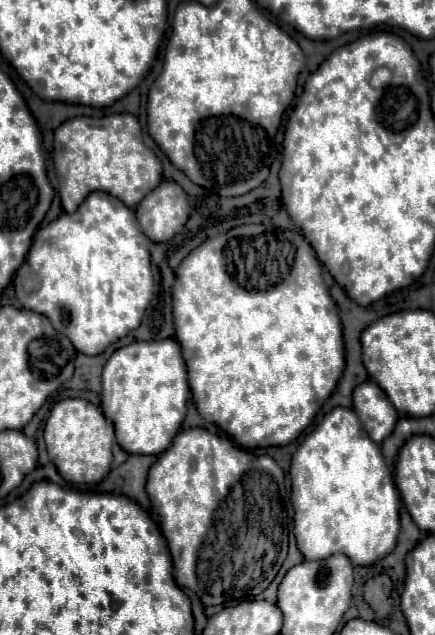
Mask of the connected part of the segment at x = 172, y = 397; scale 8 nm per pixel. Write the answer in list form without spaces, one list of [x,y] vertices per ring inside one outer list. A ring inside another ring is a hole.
[[[175,339],[135,341],[117,349],[103,367],[101,383],[101,407],[115,425],[121,449],[133,455],[161,455],[177,435],[187,413],[189,383],[179,343]]]

